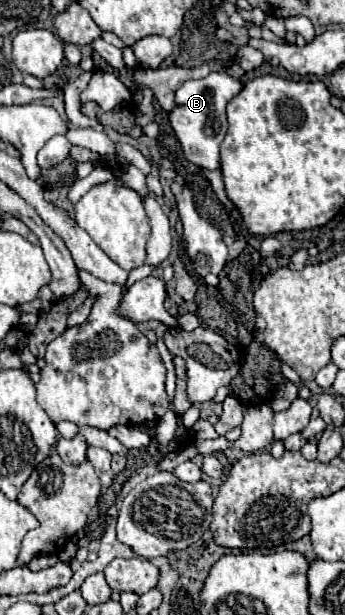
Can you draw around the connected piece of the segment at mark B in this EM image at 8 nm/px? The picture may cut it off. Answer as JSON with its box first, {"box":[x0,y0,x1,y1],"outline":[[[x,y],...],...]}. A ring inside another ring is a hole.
{"box":[170,72,242,170],"outline":[[[212,72],[206,78],[200,80],[188,80],[184,86],[176,92],[176,108],[170,112],[170,124],[182,144],[184,156],[188,162],[206,168],[216,170],[220,168],[220,156],[218,146],[224,140],[228,122],[226,122],[226,104],[242,90],[240,80],[224,74],[224,72]]]}

